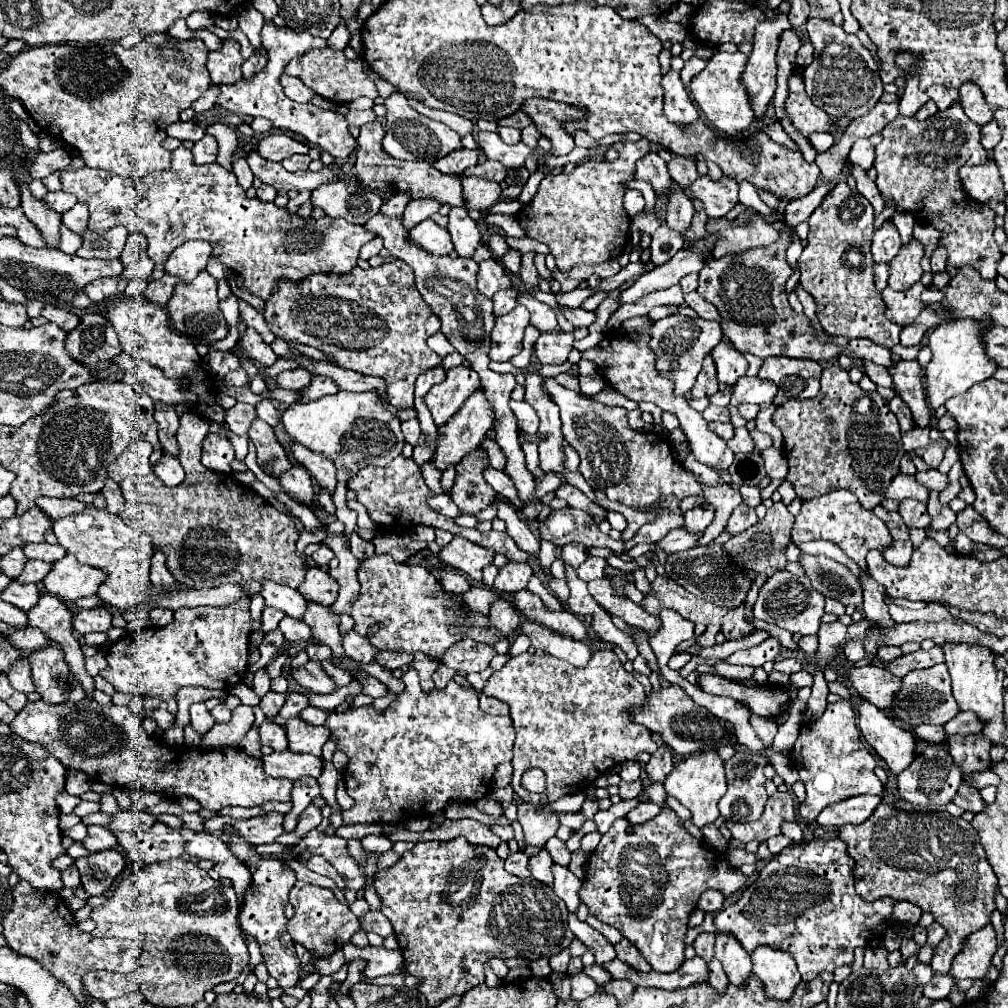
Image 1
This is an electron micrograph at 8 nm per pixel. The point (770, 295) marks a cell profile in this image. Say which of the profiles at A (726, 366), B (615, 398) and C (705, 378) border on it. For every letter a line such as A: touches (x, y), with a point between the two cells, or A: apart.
A: touches (737, 349)
B: apart
C: apart

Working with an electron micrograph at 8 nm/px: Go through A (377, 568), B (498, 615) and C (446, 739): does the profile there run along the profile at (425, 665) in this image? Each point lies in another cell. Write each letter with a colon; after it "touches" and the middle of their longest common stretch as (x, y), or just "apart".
A: touches (427, 654)
B: apart
C: touches (419, 681)

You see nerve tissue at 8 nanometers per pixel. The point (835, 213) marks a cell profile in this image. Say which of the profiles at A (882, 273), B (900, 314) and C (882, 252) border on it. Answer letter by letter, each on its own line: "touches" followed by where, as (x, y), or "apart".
A: touches (873, 279)
B: touches (886, 315)
C: touches (870, 247)

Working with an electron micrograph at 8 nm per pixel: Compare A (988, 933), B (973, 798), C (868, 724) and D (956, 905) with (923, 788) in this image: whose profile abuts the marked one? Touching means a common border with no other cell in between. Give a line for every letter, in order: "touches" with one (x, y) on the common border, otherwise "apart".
A: apart
B: touches (957, 789)
C: touches (909, 765)
D: touches (936, 808)

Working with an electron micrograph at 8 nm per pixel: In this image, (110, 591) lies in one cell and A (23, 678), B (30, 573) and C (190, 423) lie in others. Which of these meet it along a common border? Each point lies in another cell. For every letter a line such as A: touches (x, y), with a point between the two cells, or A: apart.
A: apart
B: apart
C: touches (137, 530)

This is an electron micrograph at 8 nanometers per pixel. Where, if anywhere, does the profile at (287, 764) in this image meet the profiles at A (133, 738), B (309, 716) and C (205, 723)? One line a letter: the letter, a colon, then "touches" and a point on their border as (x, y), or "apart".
A: touches (272, 775)
B: apart
C: apart

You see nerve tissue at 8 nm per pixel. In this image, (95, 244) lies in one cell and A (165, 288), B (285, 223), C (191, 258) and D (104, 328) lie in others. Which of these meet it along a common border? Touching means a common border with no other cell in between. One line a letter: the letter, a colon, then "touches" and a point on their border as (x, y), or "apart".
A: apart
B: touches (109, 229)
C: apart
D: apart

